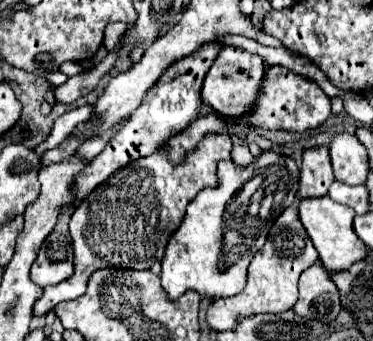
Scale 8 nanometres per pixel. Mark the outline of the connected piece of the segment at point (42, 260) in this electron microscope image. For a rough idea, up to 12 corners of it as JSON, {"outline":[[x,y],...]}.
{"outline":[[66,216],[44,240],[30,280],[40,288],[74,272]]}

